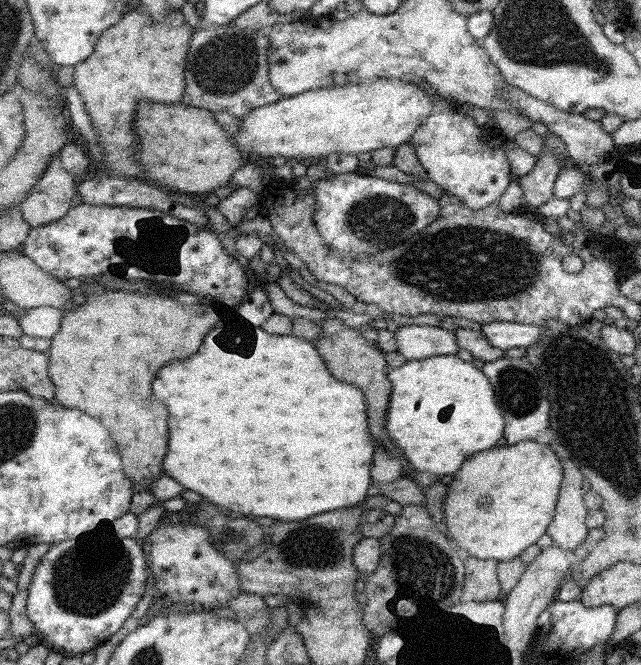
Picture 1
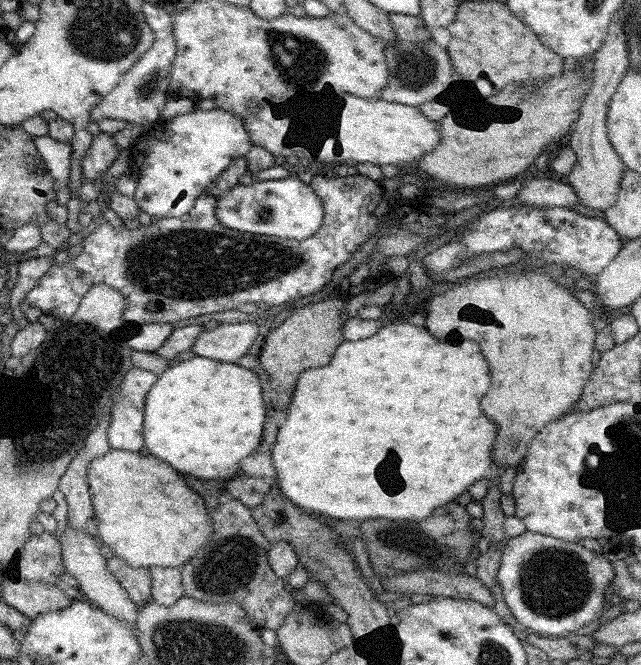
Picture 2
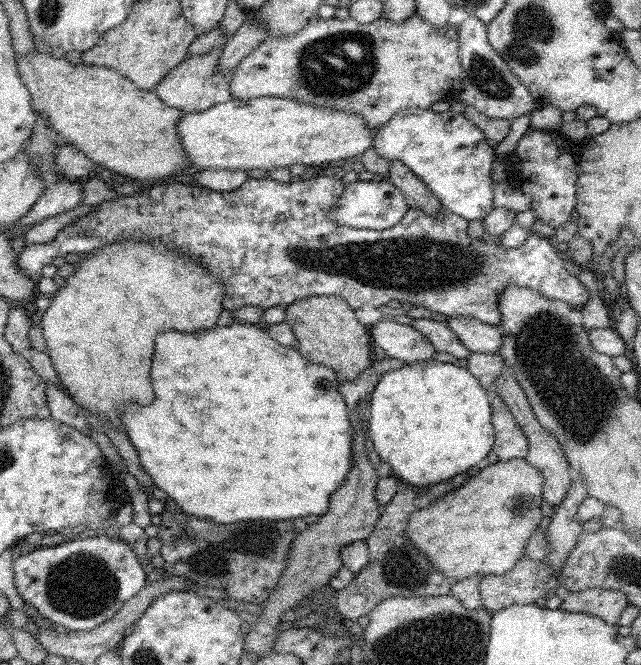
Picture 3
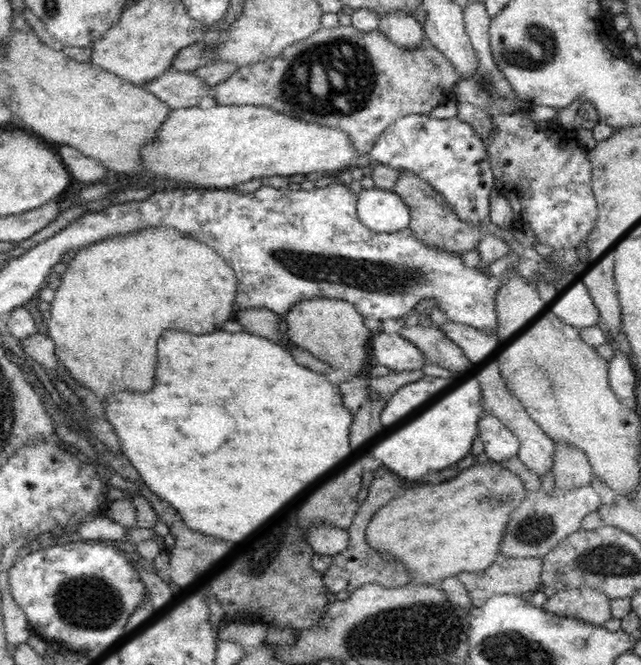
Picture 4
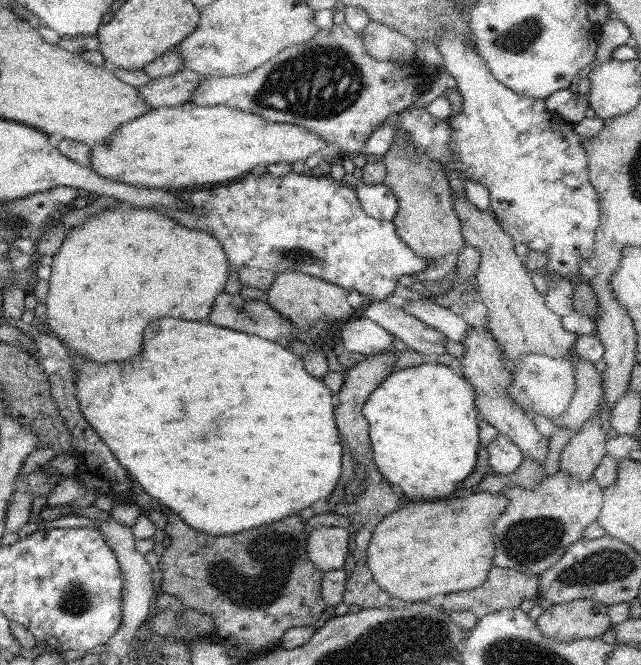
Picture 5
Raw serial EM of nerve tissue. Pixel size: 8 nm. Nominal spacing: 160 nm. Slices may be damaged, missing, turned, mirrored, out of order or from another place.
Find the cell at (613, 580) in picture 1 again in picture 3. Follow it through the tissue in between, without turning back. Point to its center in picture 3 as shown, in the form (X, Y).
(608, 605)

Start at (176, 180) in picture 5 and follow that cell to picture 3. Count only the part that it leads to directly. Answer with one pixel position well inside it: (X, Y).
(260, 134)

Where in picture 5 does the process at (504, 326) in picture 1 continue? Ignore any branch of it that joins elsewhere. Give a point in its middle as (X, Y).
(454, 329)

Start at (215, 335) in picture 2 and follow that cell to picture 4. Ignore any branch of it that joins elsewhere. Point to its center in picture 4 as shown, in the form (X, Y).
(397, 354)

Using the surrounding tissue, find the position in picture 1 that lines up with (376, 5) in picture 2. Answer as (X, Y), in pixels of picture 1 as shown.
(264, 5)

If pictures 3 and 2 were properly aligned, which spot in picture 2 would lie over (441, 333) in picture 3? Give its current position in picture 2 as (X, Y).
(199, 333)

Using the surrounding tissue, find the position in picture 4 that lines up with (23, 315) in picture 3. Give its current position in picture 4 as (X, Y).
(28, 321)

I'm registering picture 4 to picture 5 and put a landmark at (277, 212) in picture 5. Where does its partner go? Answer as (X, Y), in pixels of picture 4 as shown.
(284, 220)

